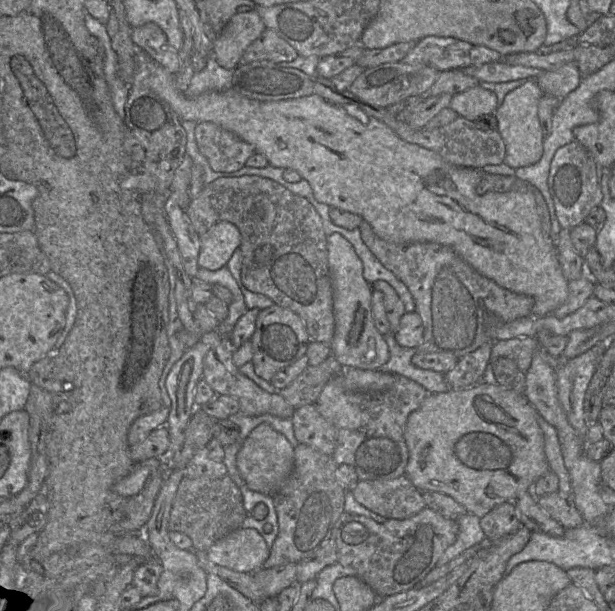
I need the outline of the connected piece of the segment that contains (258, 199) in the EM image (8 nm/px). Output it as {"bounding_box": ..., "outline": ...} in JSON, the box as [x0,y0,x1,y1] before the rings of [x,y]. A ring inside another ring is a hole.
{"bounding_box":[185,175,335,344],"outline":[[[257,175],[220,177],[206,185],[185,210],[194,231],[201,237],[219,222],[233,224],[239,231],[241,242],[240,278],[250,292],[262,294],[274,305],[286,308],[304,322],[311,341],[330,344],[335,331],[332,282],[328,269],[327,236],[322,220],[309,201],[294,195],[279,183]]]}

